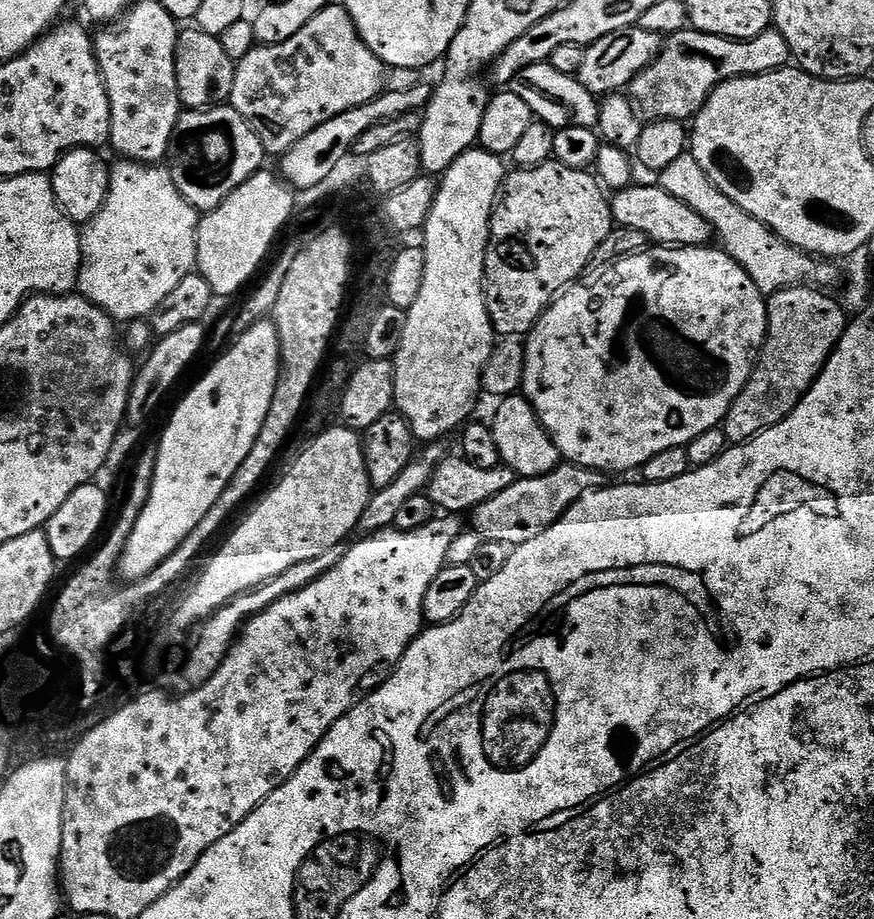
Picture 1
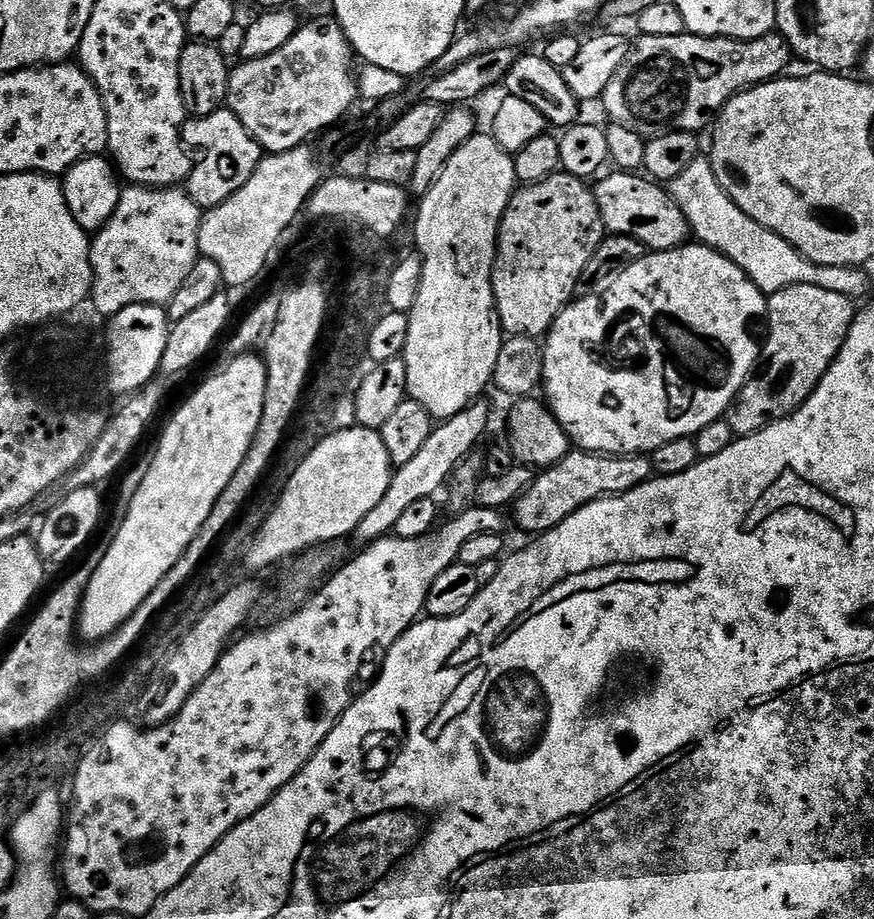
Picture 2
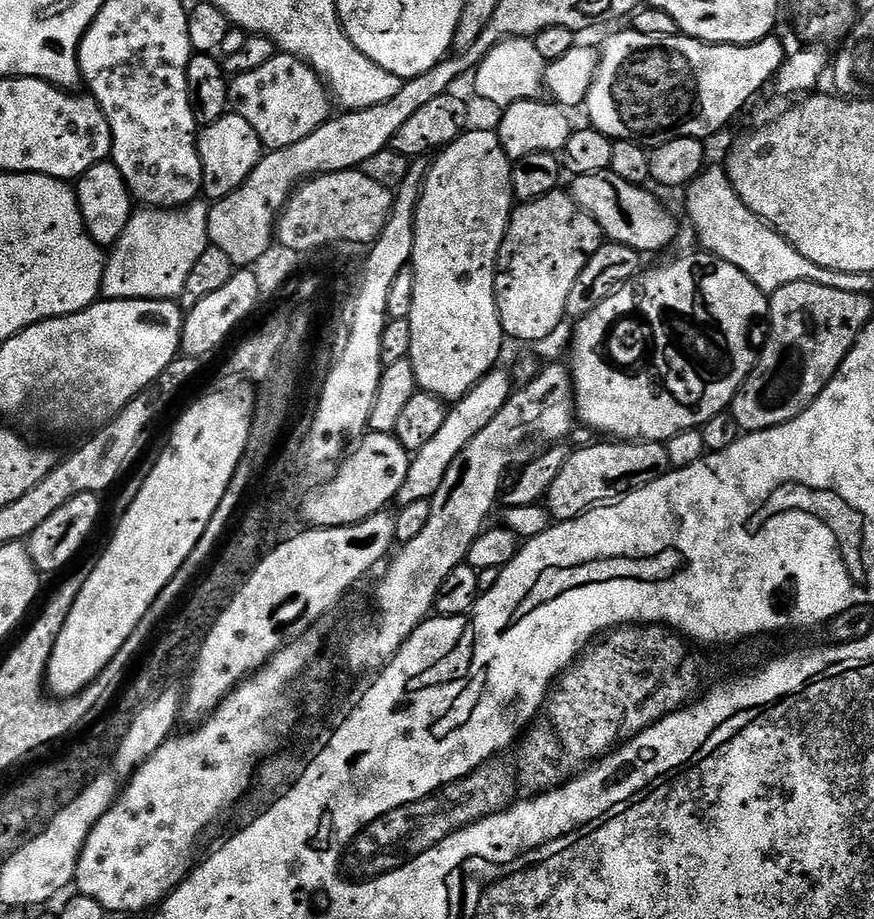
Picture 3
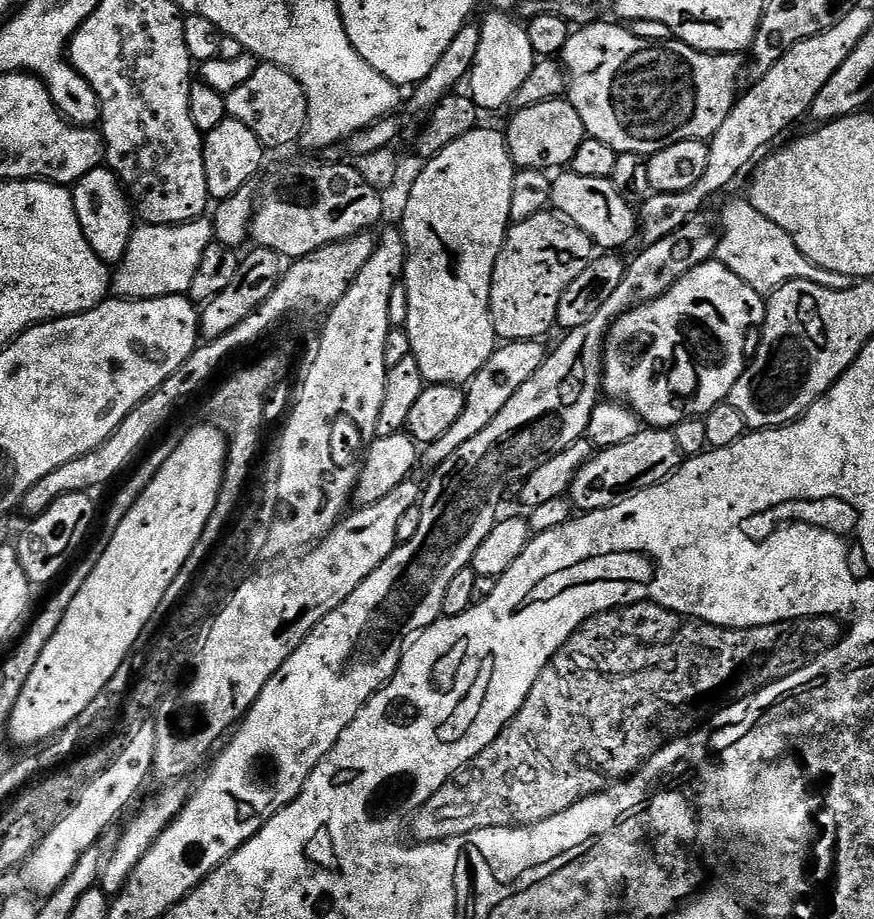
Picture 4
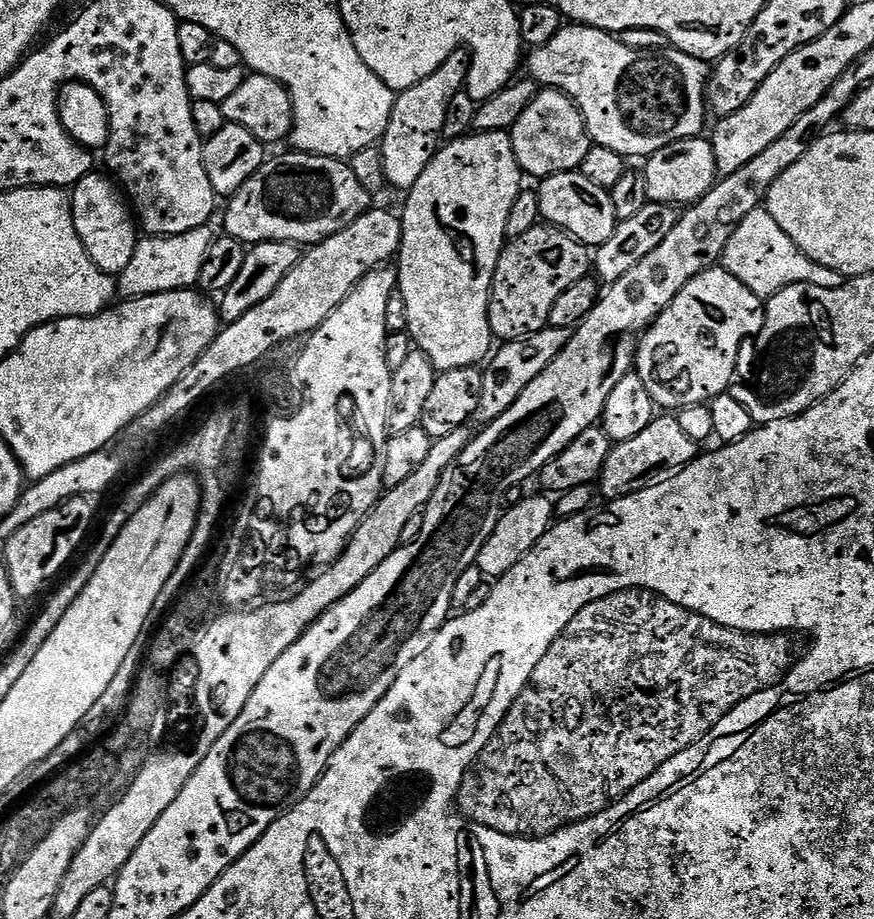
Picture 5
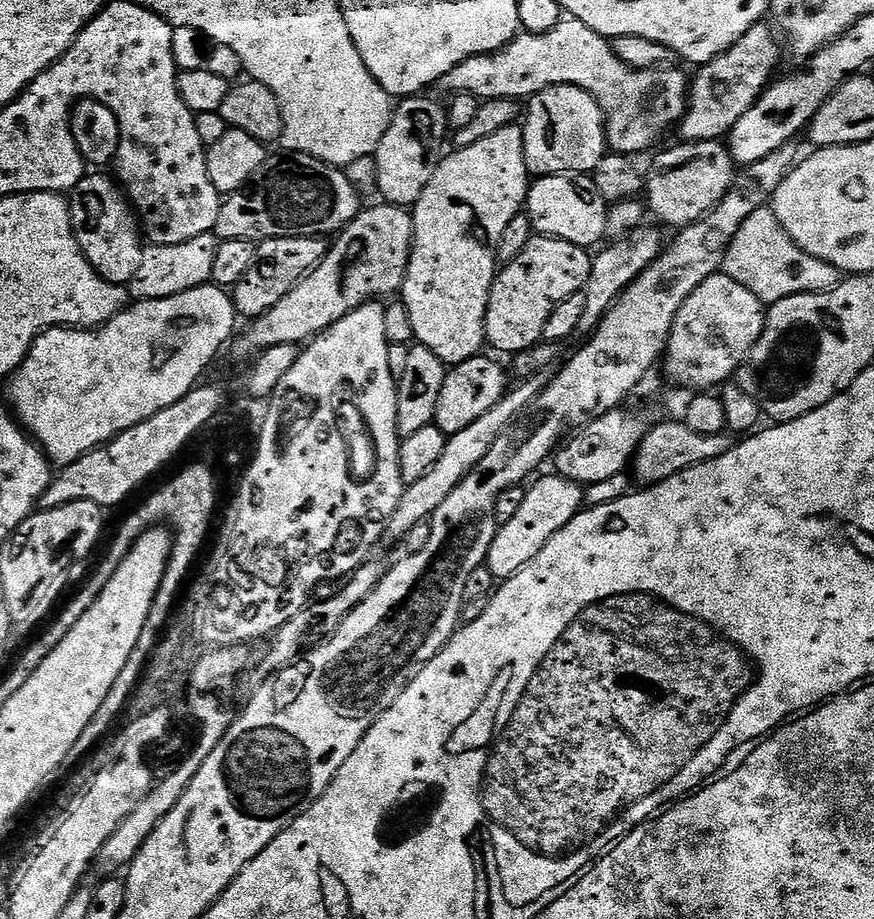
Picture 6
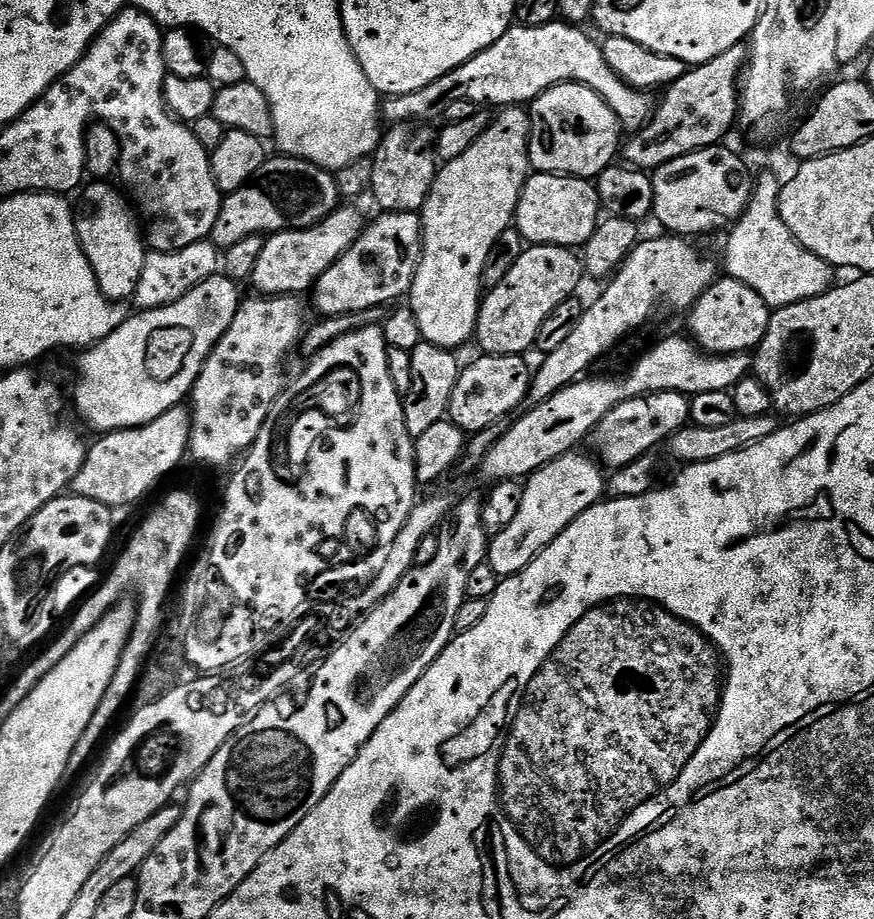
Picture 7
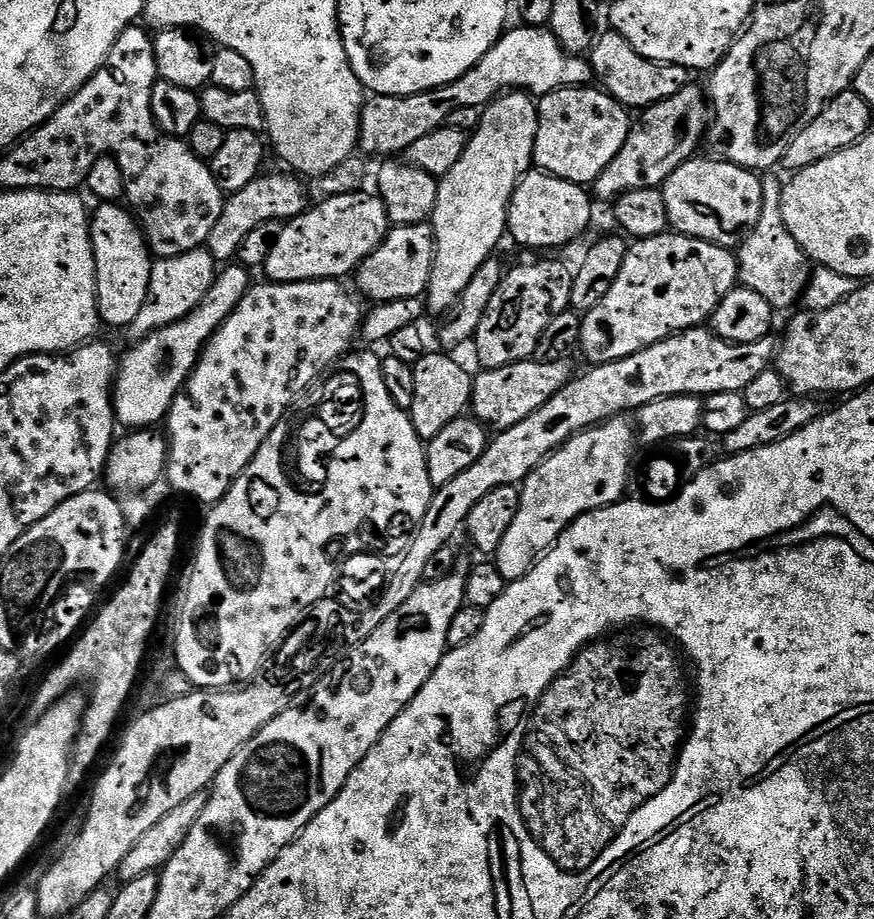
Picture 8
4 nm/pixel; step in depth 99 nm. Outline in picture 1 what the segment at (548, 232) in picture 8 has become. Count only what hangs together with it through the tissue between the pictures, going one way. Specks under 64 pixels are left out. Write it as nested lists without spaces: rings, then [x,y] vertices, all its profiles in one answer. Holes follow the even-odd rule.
[[[644,184],[641,188],[629,186],[619,189],[610,200],[613,221],[621,228],[642,230],[642,234],[646,234],[656,246],[702,248],[711,245],[714,233],[710,222],[706,222],[698,210],[690,210],[686,202],[678,202],[674,194],[666,194],[664,188],[652,184]]]

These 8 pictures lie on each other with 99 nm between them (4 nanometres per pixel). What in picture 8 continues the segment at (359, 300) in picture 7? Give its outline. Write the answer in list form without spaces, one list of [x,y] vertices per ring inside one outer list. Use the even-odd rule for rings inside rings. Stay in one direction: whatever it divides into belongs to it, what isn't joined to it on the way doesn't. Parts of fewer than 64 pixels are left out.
[[[431,223],[389,227],[386,238],[363,260],[354,273],[354,288],[361,297],[385,304],[398,298],[423,297],[436,257],[436,235]]]

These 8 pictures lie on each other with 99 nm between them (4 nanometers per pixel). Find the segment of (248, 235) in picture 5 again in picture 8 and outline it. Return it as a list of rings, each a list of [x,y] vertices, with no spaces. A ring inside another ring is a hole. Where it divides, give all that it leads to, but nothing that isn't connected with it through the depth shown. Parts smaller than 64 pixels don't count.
[[[295,175],[288,176],[257,176],[250,186],[242,186],[242,190],[231,193],[224,201],[222,214],[218,214],[218,222],[214,222],[214,230],[210,230],[210,238],[206,245],[208,252],[217,262],[224,262],[239,253],[242,242],[254,226],[262,226],[271,220],[287,222],[308,211],[310,199],[304,189],[305,181]]]

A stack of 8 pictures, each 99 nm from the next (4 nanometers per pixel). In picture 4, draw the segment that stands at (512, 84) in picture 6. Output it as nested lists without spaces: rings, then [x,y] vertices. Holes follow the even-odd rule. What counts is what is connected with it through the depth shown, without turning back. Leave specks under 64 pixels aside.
[[[593,22],[569,35],[562,53],[566,73],[566,99],[578,110],[585,133],[598,142],[606,142],[616,153],[629,152],[645,158],[654,155],[674,142],[711,140],[718,126],[726,122],[738,99],[736,83],[744,72],[745,57],[727,52],[699,52],[675,38],[660,44],[638,38],[619,23]]]

